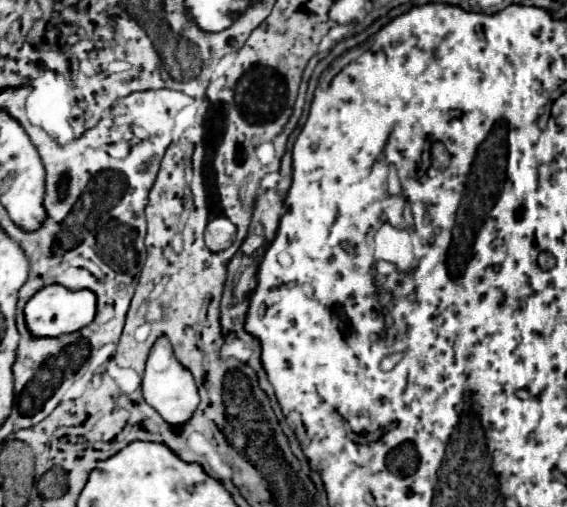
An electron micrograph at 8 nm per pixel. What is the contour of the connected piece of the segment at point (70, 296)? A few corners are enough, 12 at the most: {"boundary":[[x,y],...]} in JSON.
{"boundary":[[63,285],[25,305],[33,335],[59,337],[95,319],[97,297]]}

